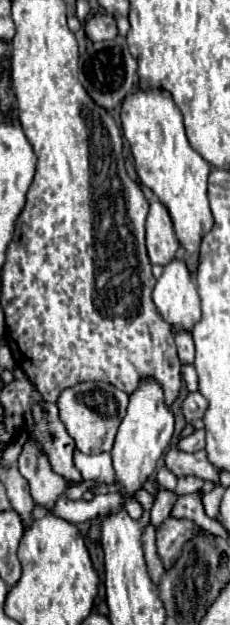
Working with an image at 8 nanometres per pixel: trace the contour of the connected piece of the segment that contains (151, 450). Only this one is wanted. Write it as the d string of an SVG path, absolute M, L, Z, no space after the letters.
M142 379L138 389L130 395L130 403L122 425L118 429L114 447L112 447L112 461L116 469L118 483L124 487L124 495L134 495L156 471L156 463L164 449L168 447L174 433L174 413L164 401L162 385L156 379Z

